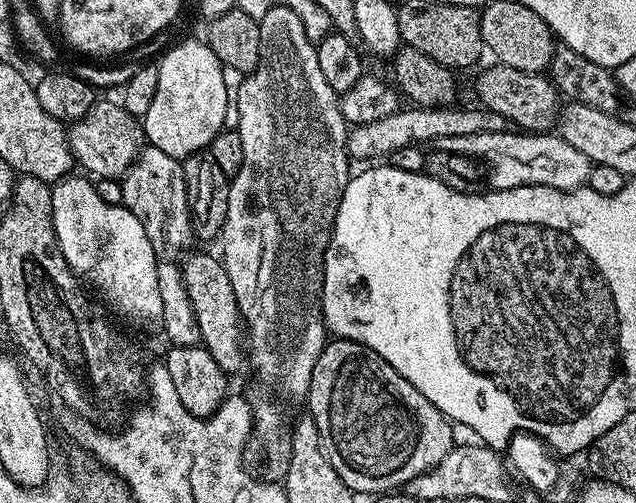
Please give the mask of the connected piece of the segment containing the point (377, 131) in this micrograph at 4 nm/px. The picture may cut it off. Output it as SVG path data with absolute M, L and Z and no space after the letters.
M422 106L420 108L400 108L393 115L383 116L381 120L372 121L362 126L354 125L349 131L345 145L350 159L373 158L369 160L388 159L392 150L407 148L418 144L436 144L441 137L464 136L479 132L499 132L506 129L506 119L495 112L484 108L477 110L457 110L450 106Z

